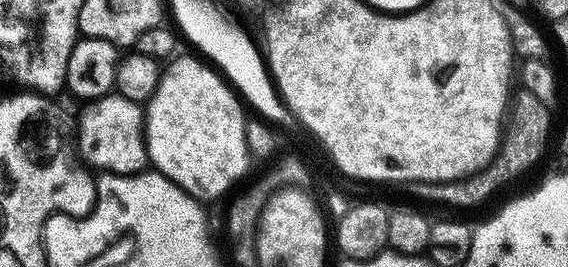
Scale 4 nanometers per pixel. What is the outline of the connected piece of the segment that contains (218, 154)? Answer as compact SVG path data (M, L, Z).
M173 57L163 67L158 88L146 103L144 141L148 143L148 160L159 173L182 187L190 197L197 200L220 200L247 172L250 163L244 128L245 107L237 91L207 61L199 57L180 57Z

